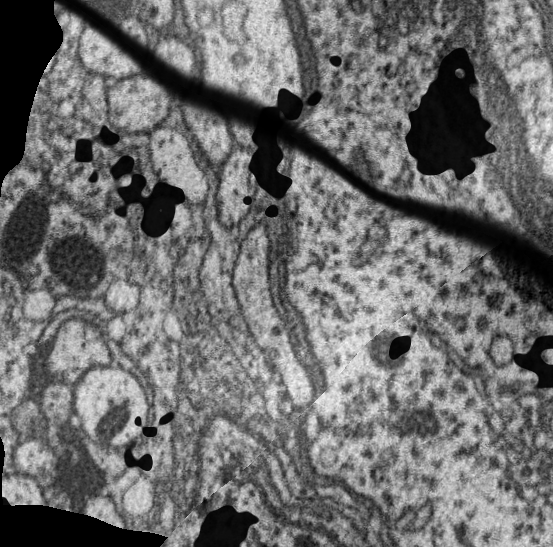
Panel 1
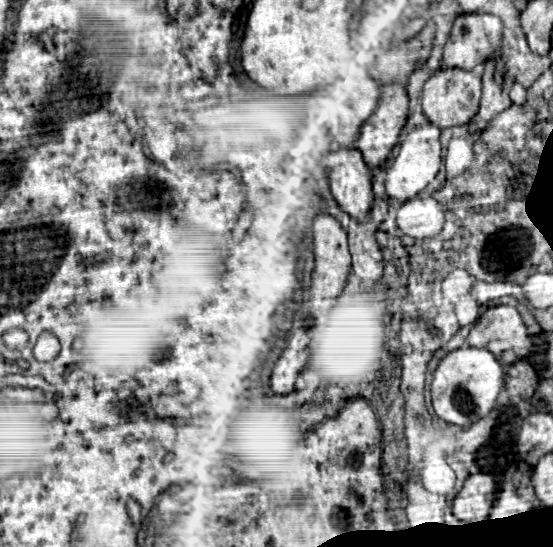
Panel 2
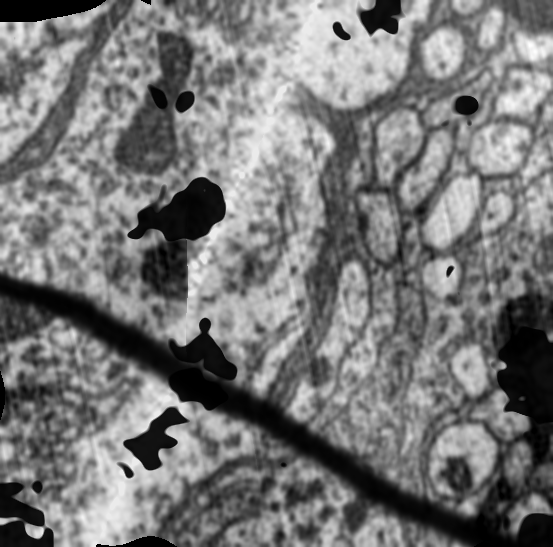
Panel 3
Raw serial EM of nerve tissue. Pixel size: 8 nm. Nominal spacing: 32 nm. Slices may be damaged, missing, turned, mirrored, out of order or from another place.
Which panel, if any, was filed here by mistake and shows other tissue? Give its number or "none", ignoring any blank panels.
none

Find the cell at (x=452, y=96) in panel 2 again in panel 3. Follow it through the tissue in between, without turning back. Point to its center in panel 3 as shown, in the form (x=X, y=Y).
(x=499, y=148)

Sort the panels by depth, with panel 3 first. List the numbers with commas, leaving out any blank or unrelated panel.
3, 2, 1

